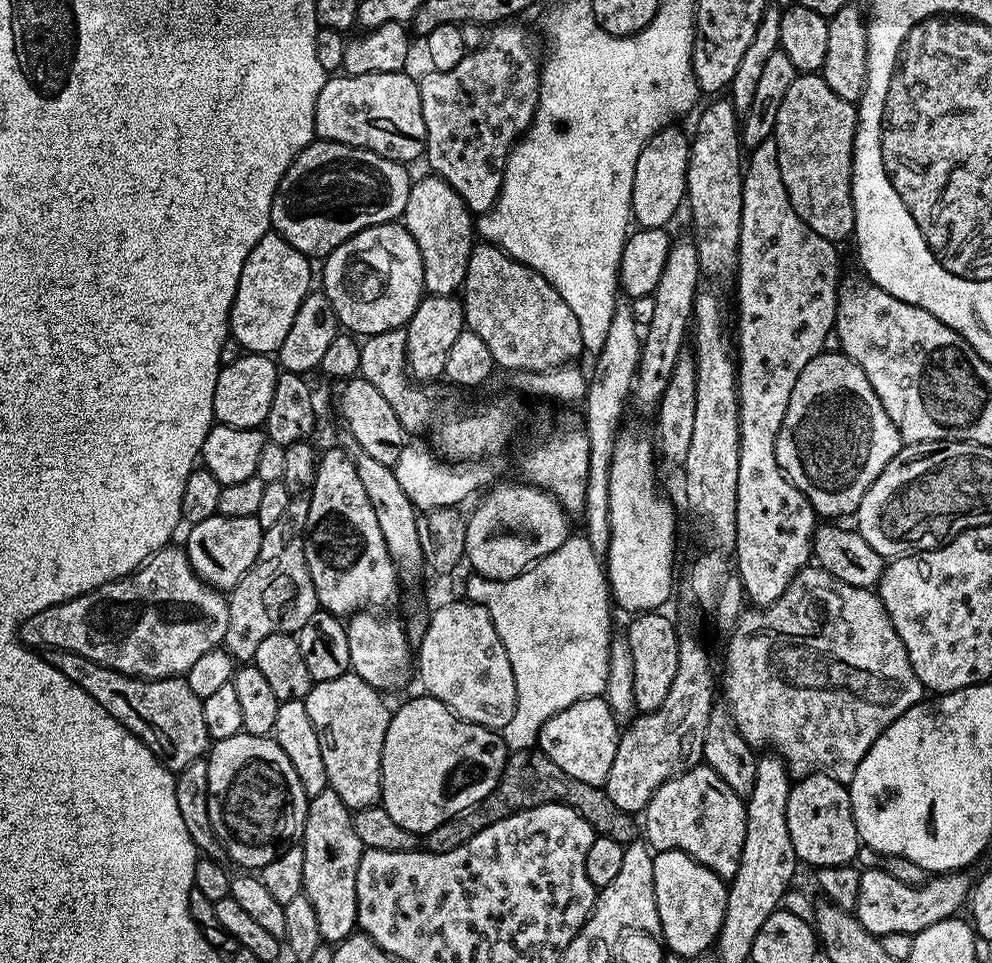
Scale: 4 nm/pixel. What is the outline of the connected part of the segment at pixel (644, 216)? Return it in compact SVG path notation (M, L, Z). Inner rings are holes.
M669 126L646 142L642 154L638 154L638 166L634 166L634 190L632 191L632 219L642 228L669 227L668 223L676 216L676 211L681 211L686 200L688 191L688 150L690 147L690 136L686 131L676 128L680 126Z

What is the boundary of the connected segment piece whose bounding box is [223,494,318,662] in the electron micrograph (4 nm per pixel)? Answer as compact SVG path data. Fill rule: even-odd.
M296 494L289 499L282 518L274 526L264 529L262 546L254 566L246 570L242 582L234 586L228 596L228 633L223 645L236 662L255 661L262 638L270 634L299 633L302 626L318 610L314 582L306 566L304 537L308 531L310 502L308 496Z

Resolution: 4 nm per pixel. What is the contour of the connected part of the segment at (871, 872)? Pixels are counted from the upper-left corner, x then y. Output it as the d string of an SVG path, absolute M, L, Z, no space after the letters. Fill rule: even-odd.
M883 867L864 868L860 872L858 884L858 902L854 909L854 915L858 922L865 927L870 934L883 938L886 934L910 934L915 936L917 932L926 930L926 926L934 926L934 922L951 920L957 915L960 907L967 905L970 900L970 893L974 887L973 877L968 877L967 871L942 872L925 879L923 884L907 884L898 882L898 878L891 876L884 871Z

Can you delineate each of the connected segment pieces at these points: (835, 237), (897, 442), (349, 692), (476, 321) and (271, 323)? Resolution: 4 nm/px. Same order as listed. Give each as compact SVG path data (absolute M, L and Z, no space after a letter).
M798 74L794 82L790 82L790 90L786 90L786 98L782 98L782 106L778 106L778 122L774 139L778 146L778 170L782 170L782 186L786 186L786 194L790 194L790 202L814 230L822 238L833 242L841 242L853 235L856 230L854 222L854 202L852 201L852 147L856 137L857 105L846 98L838 98L830 86L826 86L823 75Z
M825 350L802 366L802 374L798 374L794 390L790 390L786 418L782 418L782 426L778 430L776 457L788 480L802 490L810 506L821 517L851 517L866 490L870 490L874 478L886 470L890 458L894 458L901 447L902 441L894 422L890 422L890 414L886 414L874 386L870 386L866 374L853 360L839 350Z
M349 670L338 678L318 680L313 683L310 694L303 700L306 714L310 714L310 722L314 722L318 734L318 746L322 746L322 766L326 766L328 787L342 798L342 802L350 809L375 808L381 803L382 794L382 746L386 742L386 730L392 721L392 712L383 695L377 692Z
M495 244L473 245L462 287L462 303L467 331L486 342L497 369L513 368L516 374L545 372L571 365L575 361L572 359L584 352L578 318L562 302L562 294L542 274L510 258Z
M269 230L250 250L246 266L242 266L242 278L238 278L238 290L234 294L232 309L228 315L230 335L240 343L245 353L279 353L286 333L298 314L298 306L313 291L312 264L290 242L286 242L275 230Z

